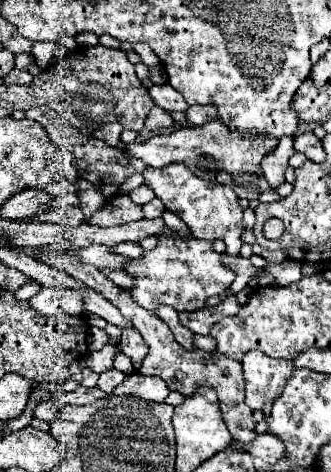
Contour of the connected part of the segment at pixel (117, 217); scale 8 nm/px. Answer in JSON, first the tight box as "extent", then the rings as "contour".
{"extent":[85,195,143,227],"contour":[[[113,195],[105,201],[105,207],[97,211],[97,215],[91,215],[85,221],[97,227],[113,227],[139,219],[143,219],[143,211],[129,199],[129,195]]]}

